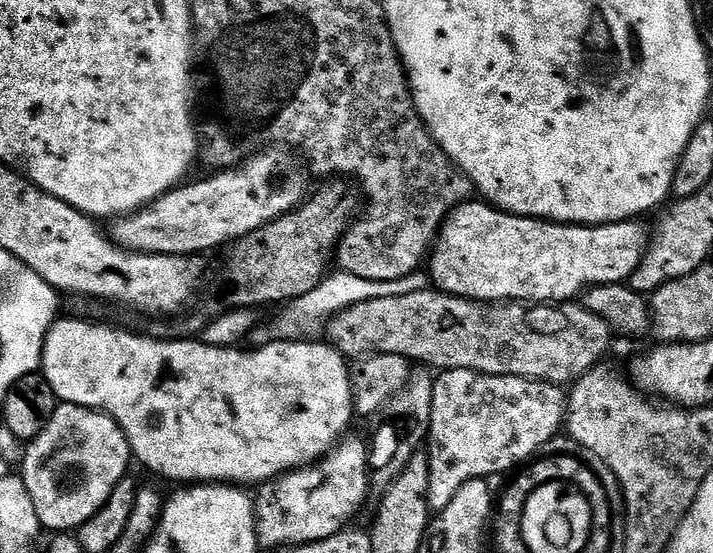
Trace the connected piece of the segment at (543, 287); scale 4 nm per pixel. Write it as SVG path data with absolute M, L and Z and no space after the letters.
M469 202L453 209L438 233L434 253L430 258L432 280L437 289L450 296L462 296L477 302L516 302L533 300L548 304L551 300L579 297L585 290L602 284L624 284L644 261L650 248L650 234L640 222L624 220L620 224L557 224L533 220L530 216L511 216L493 208L487 202Z

